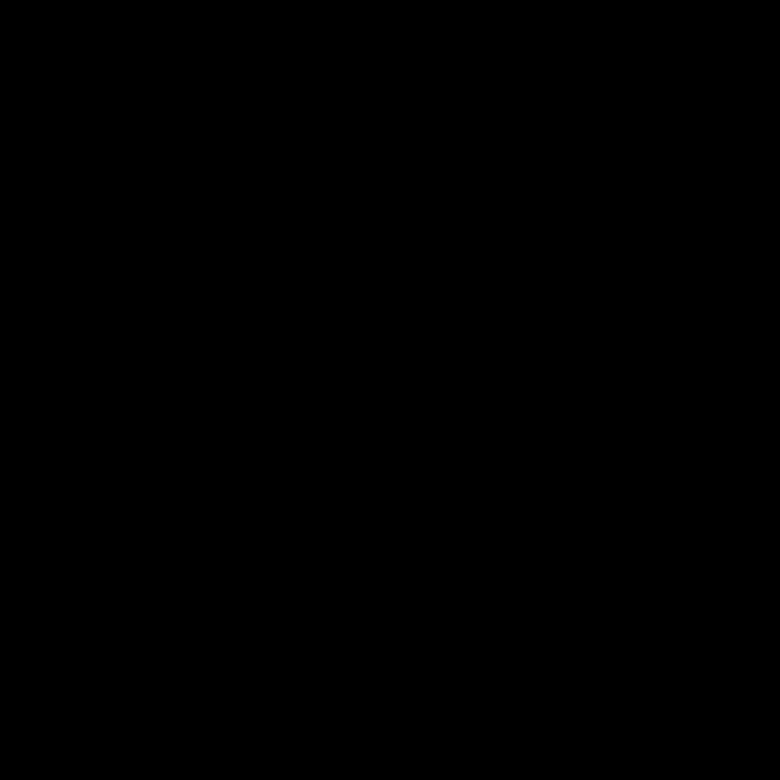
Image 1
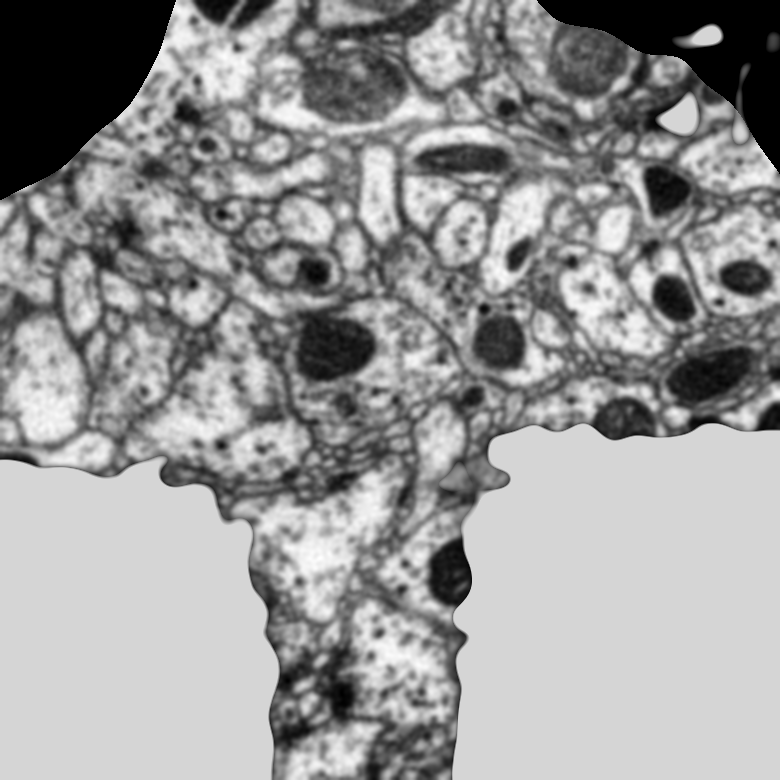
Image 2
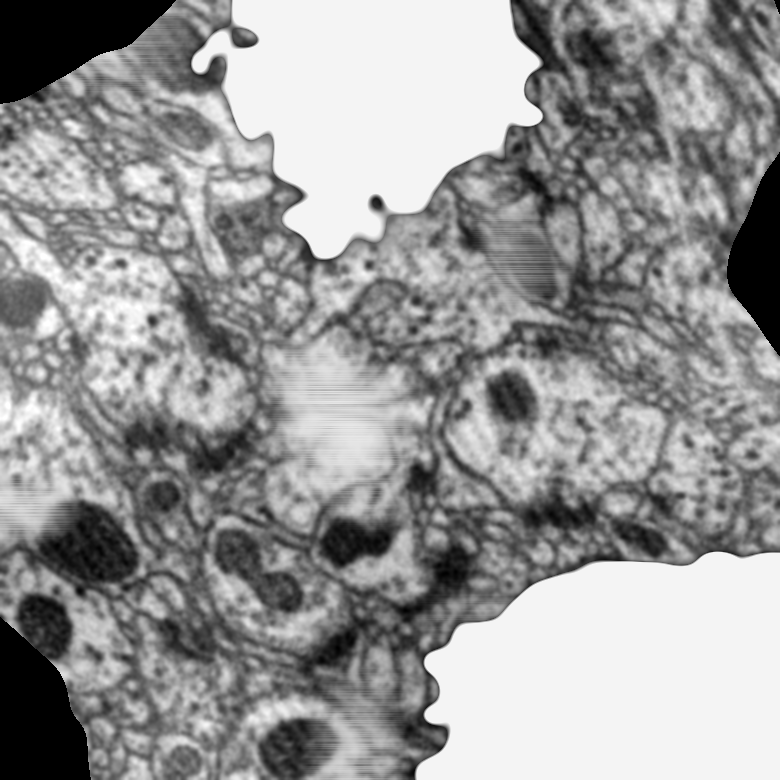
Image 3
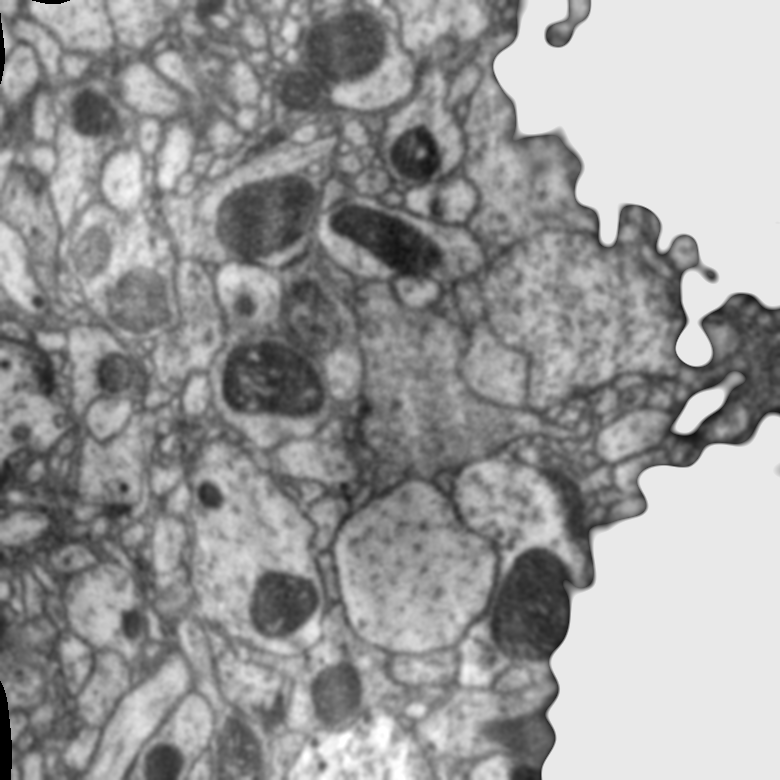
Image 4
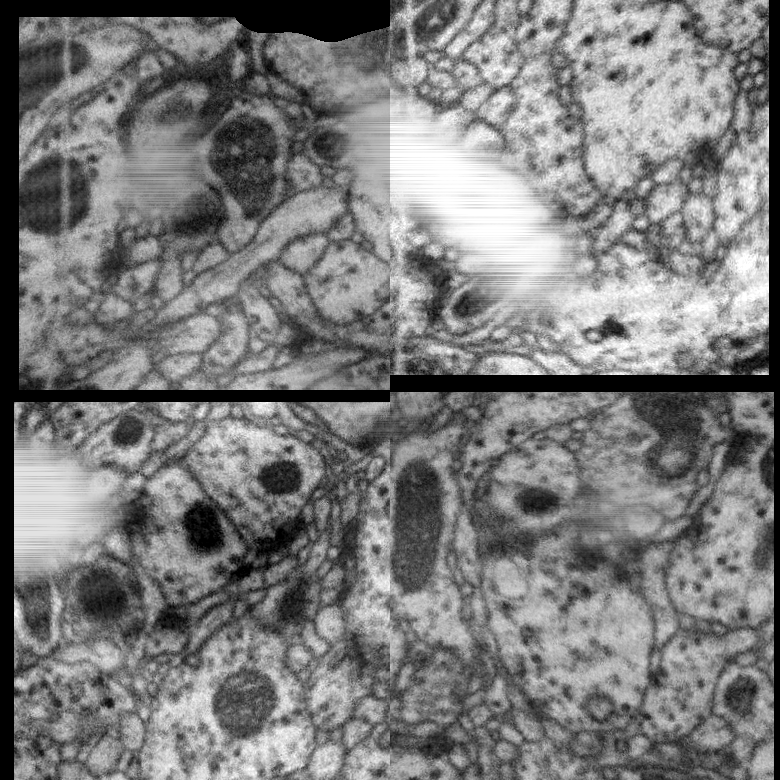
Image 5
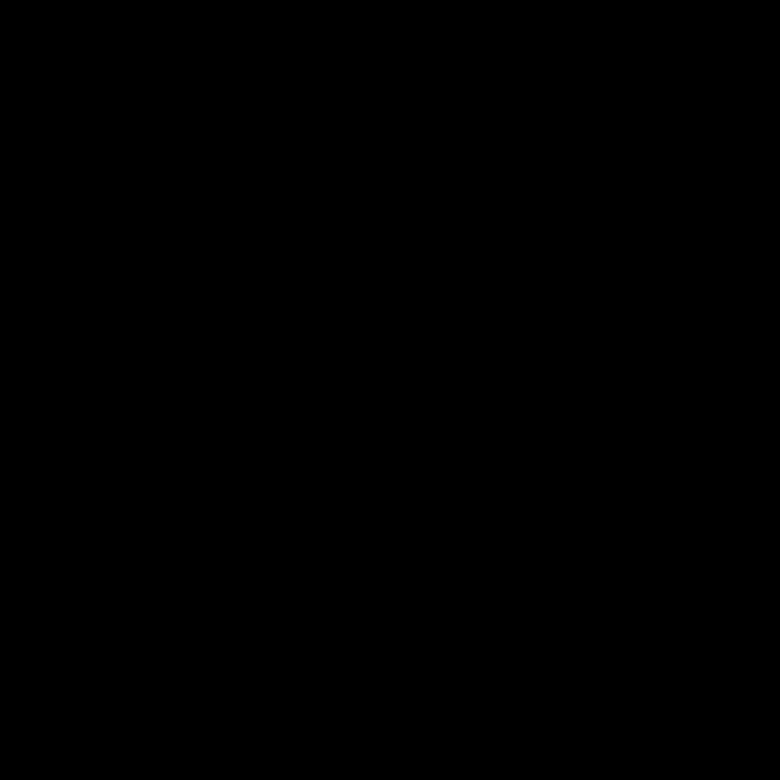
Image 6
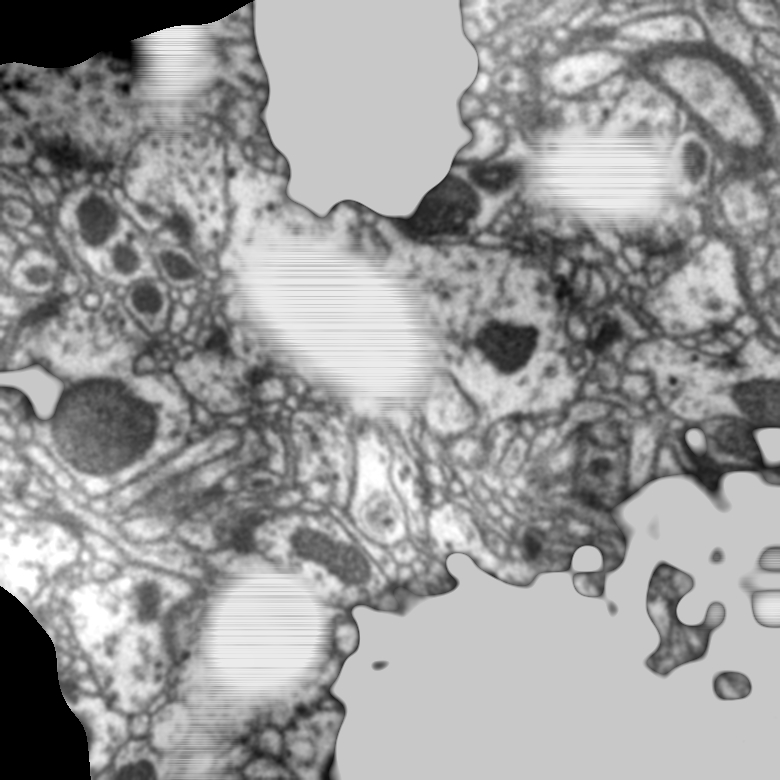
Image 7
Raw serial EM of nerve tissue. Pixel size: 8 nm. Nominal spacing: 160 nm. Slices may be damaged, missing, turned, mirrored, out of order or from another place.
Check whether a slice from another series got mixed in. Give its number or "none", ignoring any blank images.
4

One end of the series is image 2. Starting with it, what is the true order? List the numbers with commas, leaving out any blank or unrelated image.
2, 5, 3, 7

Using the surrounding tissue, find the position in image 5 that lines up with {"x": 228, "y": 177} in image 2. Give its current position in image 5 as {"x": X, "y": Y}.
{"x": 143, "y": 336}

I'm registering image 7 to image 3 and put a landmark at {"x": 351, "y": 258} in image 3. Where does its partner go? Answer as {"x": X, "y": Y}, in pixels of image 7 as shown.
{"x": 518, "y": 361}

